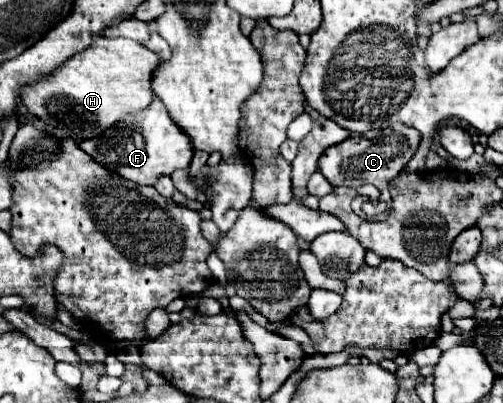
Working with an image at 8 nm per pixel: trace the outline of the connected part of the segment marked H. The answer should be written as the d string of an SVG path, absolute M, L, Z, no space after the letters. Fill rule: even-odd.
M97 34L85 52L69 58L65 66L53 70L45 82L21 88L21 102L37 120L69 132L77 142L101 136L107 128L119 122L129 112L135 114L147 108L153 100L151 76L161 64L157 54L135 40L107 38Z

